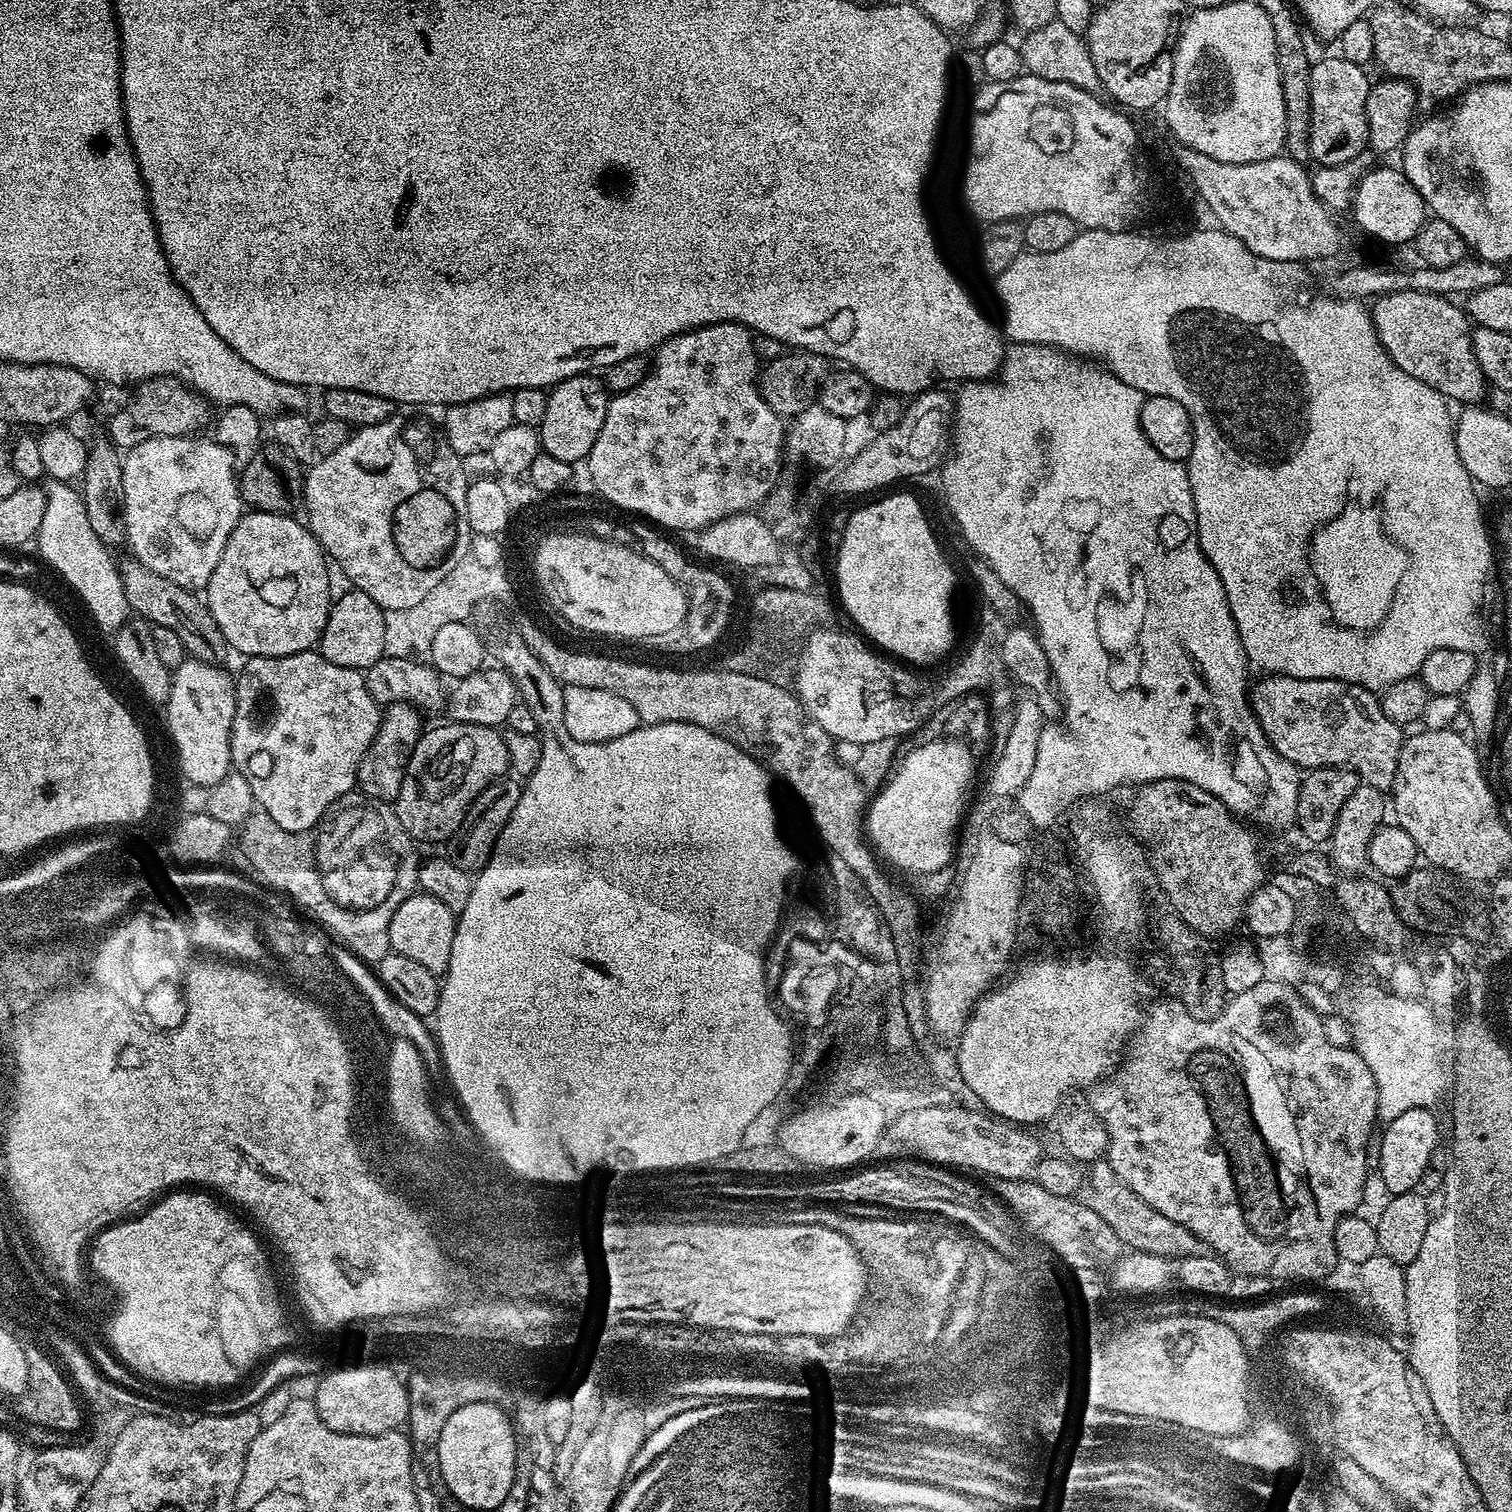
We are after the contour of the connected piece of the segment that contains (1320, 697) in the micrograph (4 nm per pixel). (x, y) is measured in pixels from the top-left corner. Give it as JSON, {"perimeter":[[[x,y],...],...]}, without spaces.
{"perimeter":[[[1265,675],[1251,685],[1249,703],[1259,722],[1260,729],[1282,758],[1294,762],[1297,768],[1309,770],[1323,767],[1326,762],[1342,762],[1350,766],[1363,783],[1380,788],[1380,776],[1391,778],[1396,774],[1398,754],[1406,739],[1406,732],[1383,713],[1381,701],[1360,684],[1338,679],[1296,679],[1289,676]]]}

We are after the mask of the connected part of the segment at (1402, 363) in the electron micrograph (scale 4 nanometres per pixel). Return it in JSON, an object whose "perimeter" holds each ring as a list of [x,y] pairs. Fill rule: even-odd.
{"perimeter":[[[1406,290],[1402,293],[1386,293],[1385,296],[1379,297],[1375,301],[1376,305],[1371,305],[1370,315],[1372,317],[1372,325],[1376,327],[1376,336],[1380,339],[1381,346],[1386,350],[1386,354],[1398,365],[1402,370],[1406,370],[1406,374],[1410,374],[1410,378],[1418,378],[1426,386],[1430,386],[1434,390],[1438,390],[1438,394],[1447,398],[1449,401],[1457,402],[1460,406],[1467,405],[1479,405],[1486,396],[1486,381],[1484,378],[1484,372],[1478,366],[1478,358],[1474,354],[1474,346],[1472,345],[1472,332],[1470,331],[1470,320],[1466,315],[1465,309],[1460,308],[1453,302],[1447,295],[1436,295],[1428,292],[1415,292],[1414,290]]]}

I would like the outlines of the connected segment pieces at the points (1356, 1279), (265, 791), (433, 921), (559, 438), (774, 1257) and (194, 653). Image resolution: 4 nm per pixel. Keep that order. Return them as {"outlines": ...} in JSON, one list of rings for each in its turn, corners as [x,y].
{"outlines":[[[[1375,1255],[1364,1262],[1337,1261],[1331,1274],[1324,1279],[1332,1291],[1346,1296],[1351,1306],[1374,1323],[1373,1329],[1388,1338],[1403,1337],[1408,1330],[1406,1314],[1405,1278],[1401,1265],[1382,1255]]],[[[316,650],[299,652],[289,656],[250,656],[243,663],[244,669],[241,670],[240,676],[238,672],[235,677],[236,705],[234,706],[234,722],[230,734],[232,768],[240,772],[242,778],[246,778],[246,782],[250,782],[250,790],[254,790],[257,805],[270,818],[274,818],[274,822],[278,822],[278,826],[282,826],[282,830],[308,832],[328,815],[329,808],[337,800],[342,799],[347,792],[356,788],[358,766],[362,762],[370,742],[374,742],[374,734],[378,734],[378,726],[382,719],[381,705],[376,704],[374,698],[370,698],[370,692],[364,681],[364,672],[361,669],[334,666],[334,662],[326,662],[326,658],[322,658],[319,651]]],[[[417,890],[394,910],[394,918],[390,918],[388,927],[388,943],[391,951],[402,954],[406,958],[414,958],[414,962],[426,966],[437,978],[448,971],[450,962],[450,946],[454,946],[457,913],[440,902],[429,892]]],[[[581,374],[566,378],[560,384],[552,385],[546,402],[546,418],[540,427],[540,447],[554,458],[573,466],[579,465],[590,454],[602,426],[606,422],[606,410],[610,392],[603,379],[596,374]]],[[[754,1225],[751,1228],[608,1228],[608,1232],[604,1232],[604,1254],[599,1263],[608,1271],[608,1308],[612,1312],[617,1312],[619,1319],[630,1320],[636,1324],[682,1324],[690,1328],[700,1329],[717,1329],[721,1328],[726,1331],[738,1331],[742,1334],[762,1334],[768,1336],[780,1335],[810,1335],[819,1336],[821,1338],[834,1337],[841,1332],[847,1332],[849,1325],[855,1318],[856,1313],[865,1303],[866,1293],[864,1294],[864,1287],[870,1284],[870,1277],[864,1267],[864,1261],[861,1259],[859,1253],[856,1252],[851,1242],[840,1233],[836,1233],[832,1229],[827,1229],[826,1226],[820,1225]]],[[[121,559],[118,567],[129,609],[139,619],[146,620],[153,626],[166,626],[166,630],[174,630],[174,634],[182,638],[185,653],[191,659],[204,660],[208,664],[224,662],[230,655],[230,649],[222,630],[218,630],[218,622],[214,622],[214,614],[210,614],[207,603],[197,593],[170,582],[170,578],[154,574],[154,570],[147,568],[140,560],[127,559]]]]}

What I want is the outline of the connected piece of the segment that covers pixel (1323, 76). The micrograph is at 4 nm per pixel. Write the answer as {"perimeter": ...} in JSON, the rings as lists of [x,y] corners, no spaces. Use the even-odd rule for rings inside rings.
{"perimeter":[[[1338,54],[1311,65],[1309,154],[1317,165],[1334,166],[1350,162],[1359,152],[1368,148],[1368,123],[1366,122],[1366,94],[1370,79],[1363,67],[1346,62]]]}

